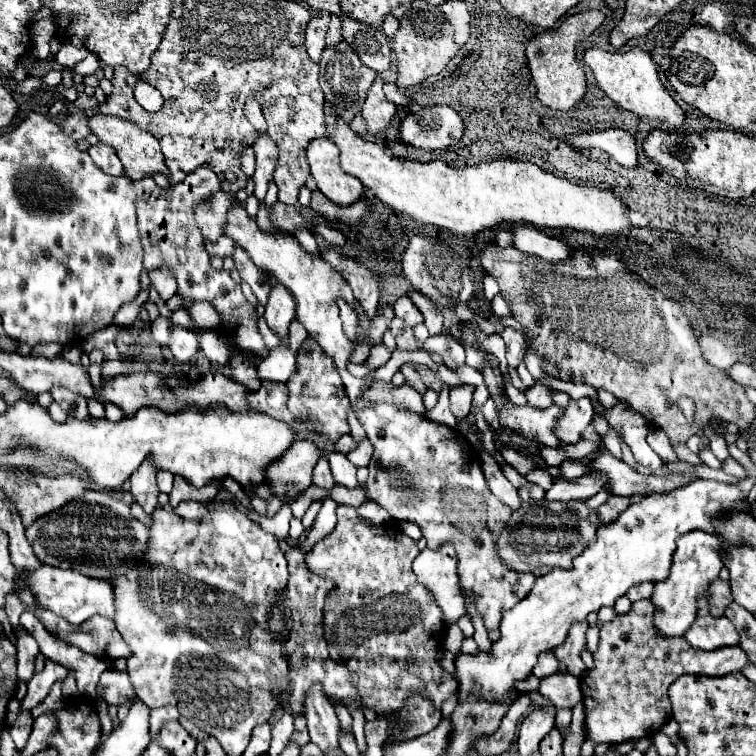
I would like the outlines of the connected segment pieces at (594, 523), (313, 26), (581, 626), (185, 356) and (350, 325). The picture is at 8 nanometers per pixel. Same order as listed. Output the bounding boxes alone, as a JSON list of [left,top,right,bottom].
[[499,500,599,576],[305,14,329,62],[553,620,589,678],[169,328,199,362],[337,300,357,338]]

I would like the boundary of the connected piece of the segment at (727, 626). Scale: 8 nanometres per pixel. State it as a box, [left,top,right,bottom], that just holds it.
[685,600,739,650]

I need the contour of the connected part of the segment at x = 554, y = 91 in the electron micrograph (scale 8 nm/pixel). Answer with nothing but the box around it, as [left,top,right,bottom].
[527,10,603,110]

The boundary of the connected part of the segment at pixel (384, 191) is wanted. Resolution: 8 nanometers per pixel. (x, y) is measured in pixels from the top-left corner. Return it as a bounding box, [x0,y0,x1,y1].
[325,102,631,236]

